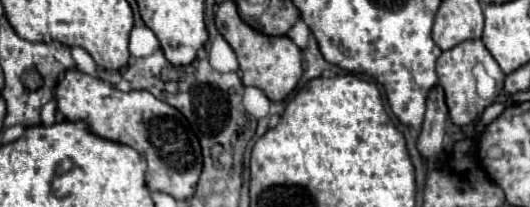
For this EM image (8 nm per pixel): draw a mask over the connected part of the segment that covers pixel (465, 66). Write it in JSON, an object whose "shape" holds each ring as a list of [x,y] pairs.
{"shape":[[[465,40],[465,42],[457,44],[455,48],[443,52],[443,54],[439,56],[439,60],[437,60],[437,76],[439,76],[439,84],[443,86],[445,96],[447,96],[449,118],[451,118],[455,124],[459,124],[459,126],[465,126],[465,124],[475,122],[475,120],[481,116],[483,108],[489,104],[487,100],[481,100],[481,98],[477,96],[477,90],[475,90],[475,76],[473,76],[471,70],[473,70],[473,66],[479,64],[479,62],[485,66],[487,74],[493,76],[493,78],[499,82],[499,86],[501,86],[505,74],[501,72],[499,64],[493,60],[493,56],[489,54],[489,50],[485,48],[485,44],[483,44],[481,40]]]}

